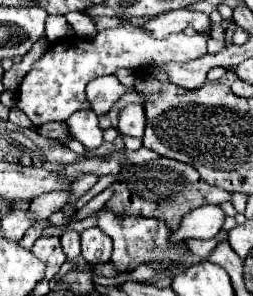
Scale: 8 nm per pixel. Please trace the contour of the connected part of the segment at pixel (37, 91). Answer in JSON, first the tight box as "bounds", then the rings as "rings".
{"bounds":[17,23,207,125],"rings":[[[127,23],[115,29],[103,29],[95,39],[65,37],[53,43],[41,59],[37,59],[31,71],[23,77],[17,93],[17,107],[35,123],[45,125],[49,121],[67,121],[75,111],[89,109],[85,97],[85,85],[99,75],[113,75],[119,67],[141,71],[141,63],[149,59],[157,61],[193,61],[207,53],[207,39],[203,35],[171,33],[165,39],[155,39],[149,31],[135,23]]]}

